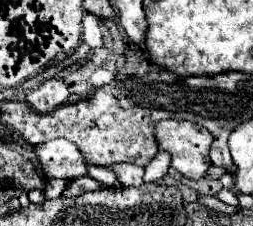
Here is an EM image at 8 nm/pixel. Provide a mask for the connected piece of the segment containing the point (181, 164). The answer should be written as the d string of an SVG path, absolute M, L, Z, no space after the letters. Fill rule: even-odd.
M165 119L155 125L157 147L171 155L171 165L183 177L201 179L211 167L209 147L213 143L211 133L191 121Z

